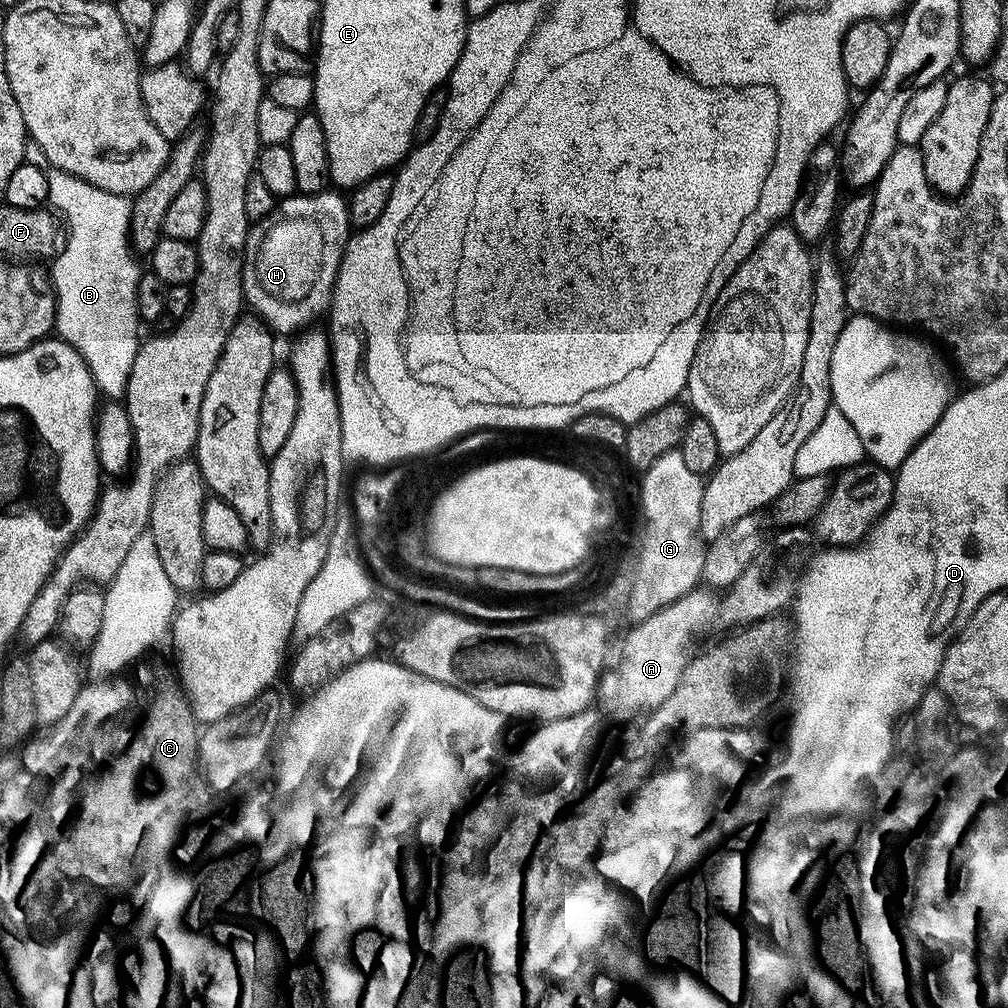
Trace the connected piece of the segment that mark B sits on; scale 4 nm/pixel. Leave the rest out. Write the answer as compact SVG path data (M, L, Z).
M49 167L47 173L48 204L62 217L66 232L68 228L68 241L63 241L58 255L51 261L53 264L52 272L50 271L50 284L56 297L54 332L59 339L68 343L85 360L101 395L118 400L124 395L132 364L134 364L140 345L136 287L142 275L142 268L136 265L137 257L130 247L128 238L132 202L127 196L98 190L85 180L79 180L76 176L71 176L70 173L57 168Z

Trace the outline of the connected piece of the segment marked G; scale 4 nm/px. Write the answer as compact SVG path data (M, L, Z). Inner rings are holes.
M682 454L664 456L659 463L653 463L645 471L648 478L644 485L644 503L650 521L645 538L647 548L636 589L626 593L628 608L638 616L636 618L652 616L701 583L706 547L705 537L700 537L704 493L702 477L687 468Z

